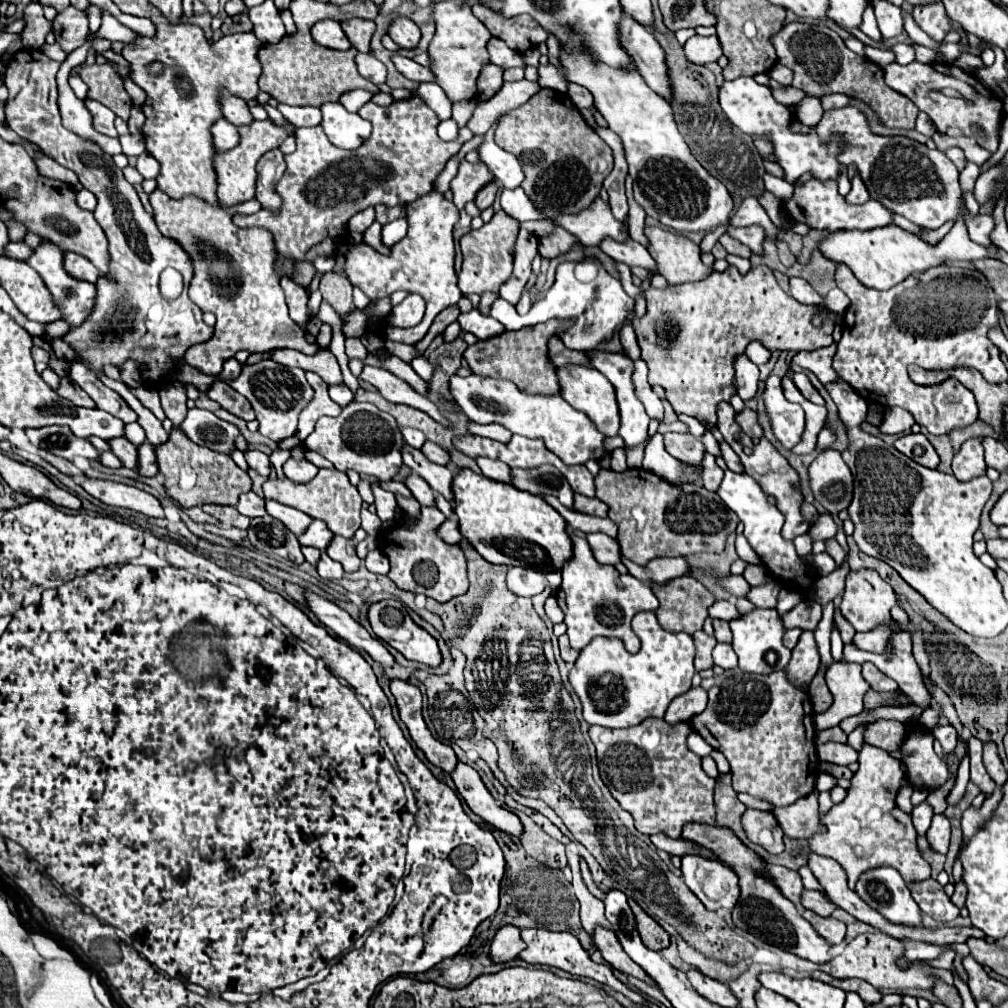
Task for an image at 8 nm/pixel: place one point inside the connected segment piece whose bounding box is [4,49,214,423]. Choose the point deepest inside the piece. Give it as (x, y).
(131, 320)

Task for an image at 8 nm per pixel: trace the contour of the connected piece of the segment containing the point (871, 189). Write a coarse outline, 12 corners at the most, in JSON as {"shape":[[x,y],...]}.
{"shape":[[854,109],[826,111],[870,199],[922,229],[962,215],[992,247],[994,221],[962,203],[958,169],[908,137],[870,133]]}

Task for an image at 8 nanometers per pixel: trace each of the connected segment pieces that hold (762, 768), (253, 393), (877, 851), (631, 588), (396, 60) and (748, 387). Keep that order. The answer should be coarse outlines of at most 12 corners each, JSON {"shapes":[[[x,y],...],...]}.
{"shapes":[[[734,671],[692,729],[732,789],[792,805],[814,789],[812,703],[784,671]],[[270,359],[226,383],[252,403],[260,433],[296,433],[314,395],[302,369]],[[864,745],[848,797],[820,817],[808,853],[864,871],[928,879],[900,761]],[[574,535],[556,593],[570,645],[640,649],[630,623],[656,611],[648,583],[600,565]],[[392,55],[396,69],[410,81],[434,81],[432,71],[404,55]],[[740,355],[736,367],[736,389],[742,401],[758,391],[758,367]]]}

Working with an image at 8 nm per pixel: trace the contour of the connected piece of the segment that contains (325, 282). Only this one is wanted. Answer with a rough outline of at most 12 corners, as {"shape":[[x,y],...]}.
{"shape":[[340,273],[320,279],[320,293],[338,315],[354,309],[352,285]]}

